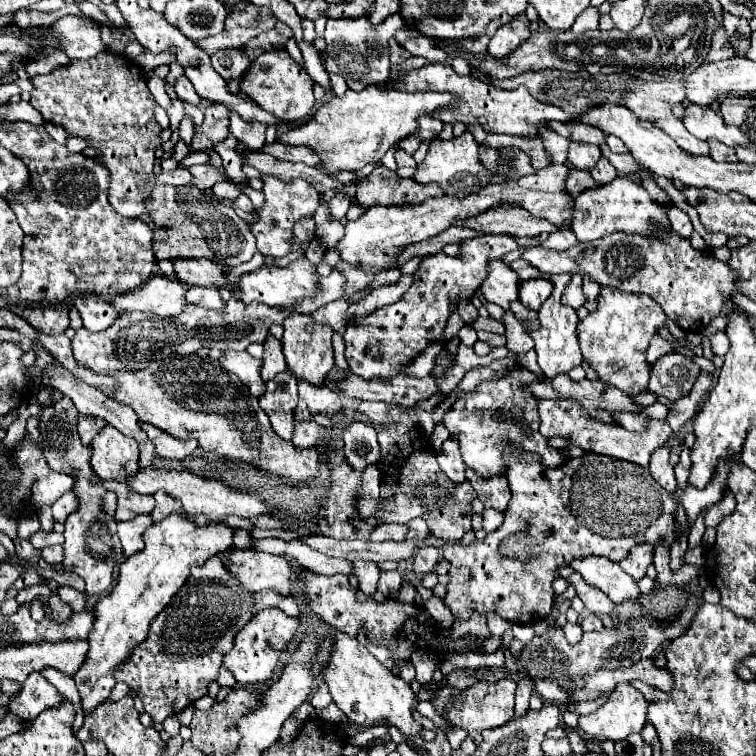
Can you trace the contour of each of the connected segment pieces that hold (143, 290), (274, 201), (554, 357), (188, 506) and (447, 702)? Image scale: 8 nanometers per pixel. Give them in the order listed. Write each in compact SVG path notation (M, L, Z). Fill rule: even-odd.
M155 275L141 287L135 287L125 295L113 297L111 305L113 309L117 309L117 313L145 311L159 317L175 317L183 311L185 289L187 285L183 283L173 283L165 275Z
M263 175L263 195L265 203L263 207L255 209L255 223L249 223L251 233L257 239L257 251L263 255L273 255L273 257L285 257L293 249L293 225L299 219L313 217L317 209L317 189L303 181L303 179L293 179L293 181L281 181L275 175Z
M561 273L561 275L549 275L547 279L553 283L553 293L549 295L549 299L541 305L541 309L537 311L537 319L539 319L539 329L529 329L529 335L533 337L535 341L535 353L537 353L537 361L539 361L539 367L543 369L545 377L555 377L559 373L567 373L571 367L577 367L581 365L581 349L579 349L579 343L577 343L577 333L575 333L575 327L577 327L577 313L573 307L567 307L561 303L561 295L563 295L563 289L567 287L569 279L573 275L567 275L567 273Z
M147 467L147 469L139 469L137 475L129 477L127 485L141 493L141 495L153 495L157 491L165 491L169 493L171 497L175 497L177 501L181 501L183 509L189 511L191 515L199 515L199 513L205 513L213 519L219 519L219 517L225 517L225 515L237 515L237 517L259 517L259 515L267 515L273 511L273 507L269 507L267 503L255 499L253 495L249 493L239 493L239 491L233 491L229 489L227 485L219 483L219 481L213 481L213 479L201 479L201 477L195 477L191 475L189 471L167 471L167 469L157 469L157 467Z
M501 679L491 685L475 683L467 689L447 685L431 697L431 703L439 715L443 715L457 727L463 727L475 739L475 743L479 743L483 729L495 729L499 725L505 725L515 715L515 687L517 683L513 679Z

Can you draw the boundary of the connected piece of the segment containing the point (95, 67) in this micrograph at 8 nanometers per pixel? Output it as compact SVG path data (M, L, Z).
M99 53L91 59L71 63L31 79L35 85L31 105L47 123L61 125L67 135L82 137L99 151L95 161L109 169L109 203L123 217L145 215L143 201L151 189L137 189L137 177L153 173L153 151L161 145L159 125L153 117L155 99L147 89L145 75L133 59L115 53Z

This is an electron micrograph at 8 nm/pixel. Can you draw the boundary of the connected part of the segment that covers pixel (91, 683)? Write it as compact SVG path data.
M171 515L161 523L153 523L143 533L143 541L145 549L121 563L121 573L117 585L113 587L113 593L103 595L95 605L95 621L87 637L89 651L81 669L73 677L81 695L81 707L85 715L107 701L111 689L115 687L115 669L125 659L129 659L129 653L141 641L145 641L153 617L157 617L157 613L161 613L161 609L179 591L179 587L189 577L189 569L193 565L203 565L217 551L233 547L233 529L219 523L197 527L189 519Z

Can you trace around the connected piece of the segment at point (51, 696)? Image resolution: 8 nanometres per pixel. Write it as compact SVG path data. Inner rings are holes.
M33 672L25 679L21 693L15 699L11 699L9 711L29 721L37 717L43 709L57 707L59 703L61 695L57 693L57 689L51 683L47 683L40 672Z

